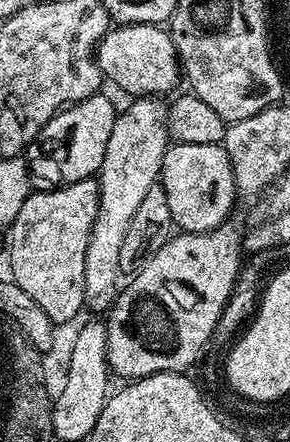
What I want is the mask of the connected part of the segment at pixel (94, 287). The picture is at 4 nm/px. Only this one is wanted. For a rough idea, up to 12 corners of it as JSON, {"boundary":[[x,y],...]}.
{"boundary":[[166,105],[117,116],[98,174],[84,300],[111,306],[118,251],[170,144]]}

